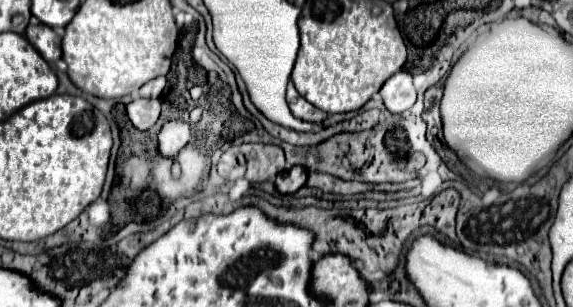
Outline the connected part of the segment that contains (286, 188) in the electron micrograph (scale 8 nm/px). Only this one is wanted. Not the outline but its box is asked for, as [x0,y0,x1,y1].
[274,167,306,195]

